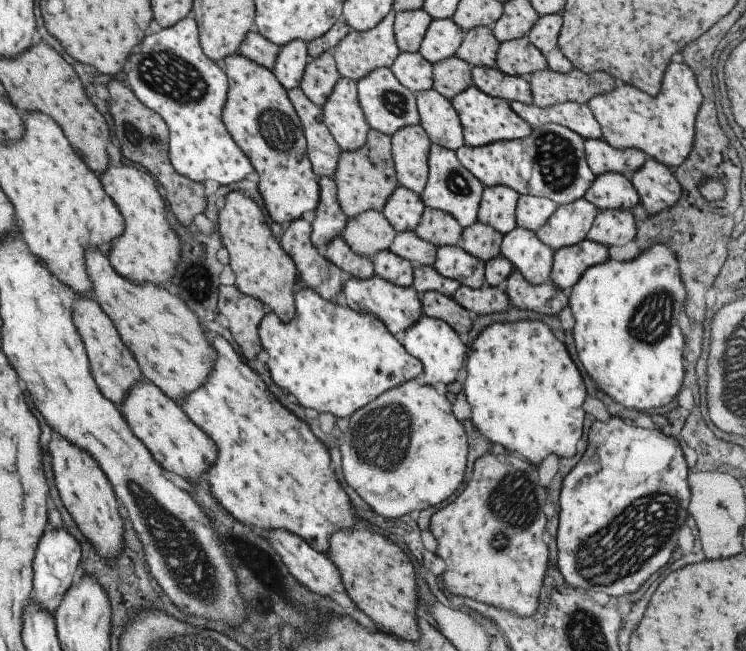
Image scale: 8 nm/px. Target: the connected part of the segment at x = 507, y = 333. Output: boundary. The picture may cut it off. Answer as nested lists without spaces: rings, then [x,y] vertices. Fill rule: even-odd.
[[[521,320],[489,324],[474,339],[467,355],[467,378],[463,388],[471,406],[471,421],[486,438],[502,444],[506,450],[520,452],[532,464],[538,464],[548,454],[558,454],[560,458],[576,454],[578,440],[582,438],[582,422],[586,418],[582,408],[586,388],[566,346],[544,322]]]

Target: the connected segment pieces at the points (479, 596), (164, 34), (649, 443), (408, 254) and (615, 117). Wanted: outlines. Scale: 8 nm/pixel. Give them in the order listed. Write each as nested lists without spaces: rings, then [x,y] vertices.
[[[514,454],[482,455],[475,462],[472,478],[462,490],[462,494],[442,510],[432,516],[432,534],[438,538],[438,556],[446,562],[444,584],[446,590],[458,596],[470,596],[486,604],[494,604],[499,609],[506,609],[527,617],[536,612],[542,580],[548,566],[548,546],[542,540],[546,528],[546,490],[538,482],[536,468],[524,458]]]
[[[192,15],[179,20],[174,28],[164,28],[162,32],[142,40],[140,48],[130,54],[128,64],[130,68],[126,72],[126,80],[134,90],[136,98],[144,106],[157,112],[168,125],[169,159],[176,172],[197,183],[214,180],[220,186],[230,186],[244,178],[255,176],[253,164],[230,136],[222,118],[222,109],[229,89],[227,74],[221,63],[204,54],[199,41],[199,28]]]
[[[610,417],[610,420],[600,422],[595,421],[590,430],[588,438],[588,448],[582,456],[582,460],[572,468],[564,477],[562,492],[560,493],[559,527],[557,534],[557,563],[564,580],[575,589],[585,588],[594,592],[602,592],[610,597],[622,596],[622,594],[632,594],[636,592],[656,570],[666,566],[670,560],[672,552],[676,550],[678,544],[678,534],[680,528],[686,524],[688,518],[688,502],[690,502],[690,486],[688,486],[689,466],[685,459],[685,454],[680,450],[683,446],[680,440],[666,435],[656,428],[636,427],[631,422],[624,422],[620,417]]]
[[[415,231],[397,233],[389,249],[394,254],[409,260],[414,266],[433,266],[437,255],[437,246],[422,240]]]
[[[682,62],[668,64],[668,70],[664,74],[664,82],[660,92],[656,96],[634,88],[632,84],[618,84],[614,90],[592,97],[587,105],[600,123],[602,138],[617,149],[637,148],[645,152],[649,157],[669,166],[680,166],[686,160],[691,151],[695,139],[695,120],[703,103],[703,94],[700,90],[695,72],[692,72]]]

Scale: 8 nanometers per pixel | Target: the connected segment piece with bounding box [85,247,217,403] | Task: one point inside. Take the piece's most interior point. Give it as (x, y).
(170, 343)

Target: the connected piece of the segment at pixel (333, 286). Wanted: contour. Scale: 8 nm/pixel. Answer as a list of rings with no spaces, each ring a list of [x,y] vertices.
[[[296,219],[290,223],[286,228],[280,240],[282,248],[292,257],[297,268],[297,287],[299,288],[312,288],[320,293],[321,297],[336,302],[338,292],[342,290],[343,284],[350,278],[350,274],[332,264],[326,257],[318,252],[315,244],[311,239],[312,227],[311,224],[305,219]]]

